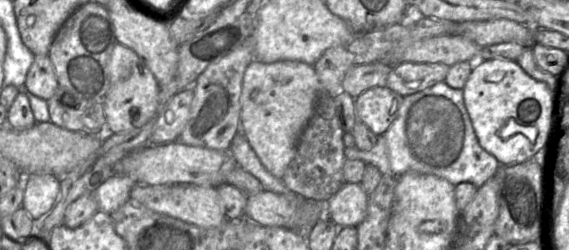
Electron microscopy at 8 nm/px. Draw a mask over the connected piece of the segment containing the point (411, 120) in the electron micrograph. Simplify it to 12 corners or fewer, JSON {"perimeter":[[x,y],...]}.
{"perimeter":[[462,89],[403,97],[368,151],[382,175],[477,188],[500,165],[479,145]]}

